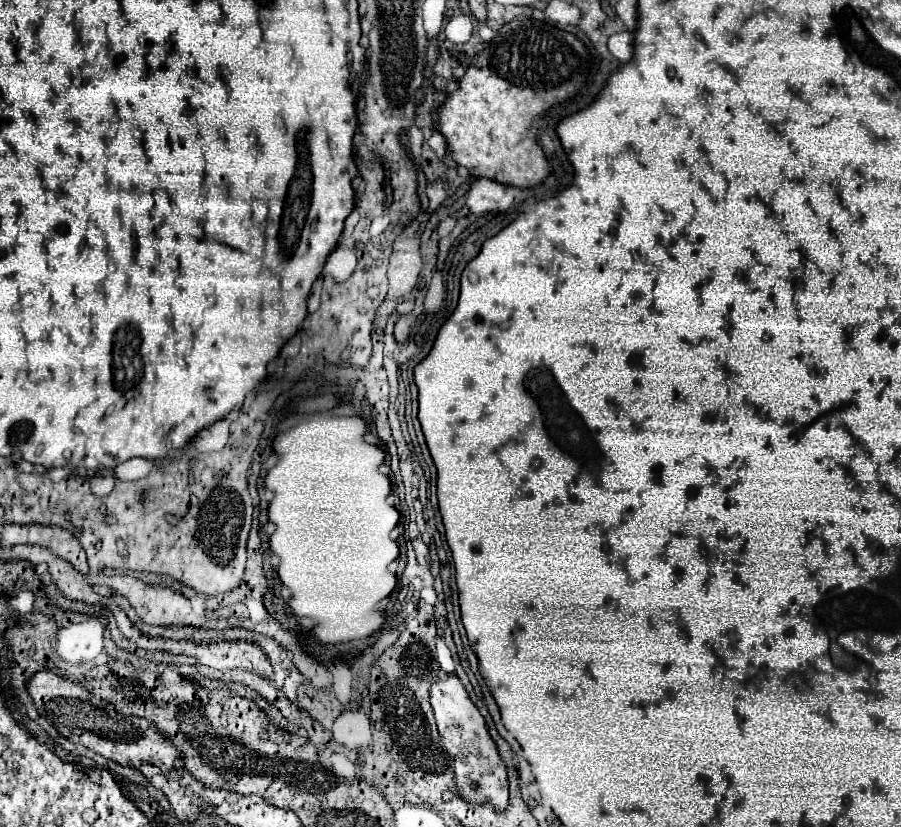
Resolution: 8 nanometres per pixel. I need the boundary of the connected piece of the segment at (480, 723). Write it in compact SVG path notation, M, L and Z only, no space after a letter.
M446 677L436 681L430 689L430 703L436 715L442 743L454 761L454 783L458 797L472 805L490 803L496 811L504 811L508 807L508 769L498 755L498 747L488 733L484 717L470 701L460 679Z

